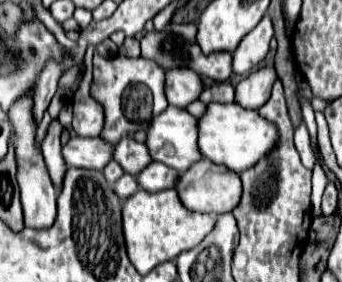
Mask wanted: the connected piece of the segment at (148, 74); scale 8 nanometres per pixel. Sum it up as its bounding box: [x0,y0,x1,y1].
[90,51,168,143]

